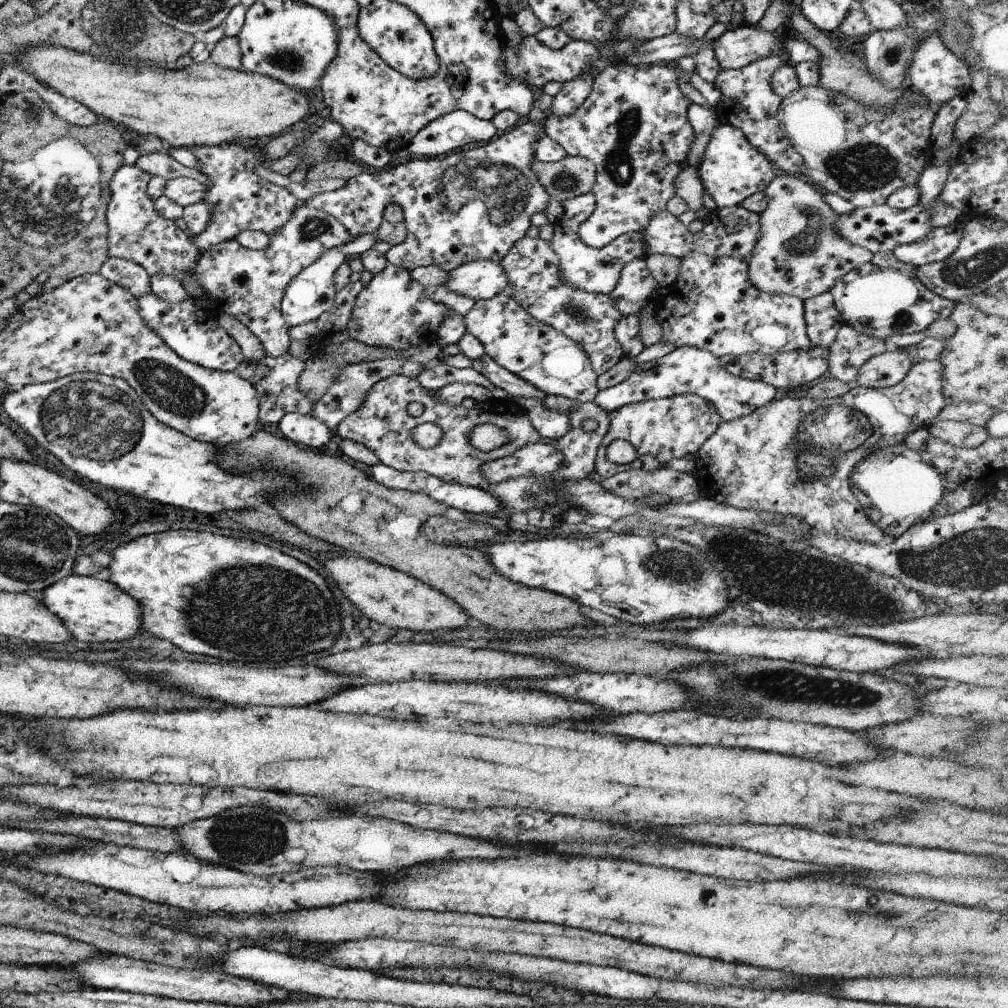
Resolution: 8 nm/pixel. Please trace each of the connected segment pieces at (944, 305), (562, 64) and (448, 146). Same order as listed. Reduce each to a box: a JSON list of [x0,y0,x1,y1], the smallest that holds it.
[[829,262,955,342],[502,35,621,90],[408,110,497,158]]

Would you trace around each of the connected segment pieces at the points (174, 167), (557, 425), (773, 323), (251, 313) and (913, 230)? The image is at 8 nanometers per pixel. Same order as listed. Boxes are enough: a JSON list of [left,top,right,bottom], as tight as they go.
[[135,149,201,181],[512,398,572,440],[655,252,812,358],[195,203,352,356],[836,204,932,254]]

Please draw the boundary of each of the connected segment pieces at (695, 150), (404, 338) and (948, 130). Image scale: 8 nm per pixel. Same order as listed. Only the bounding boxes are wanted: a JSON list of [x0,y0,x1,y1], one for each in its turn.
[[686,103,721,168],[349,266,446,352],[932,95,967,148]]

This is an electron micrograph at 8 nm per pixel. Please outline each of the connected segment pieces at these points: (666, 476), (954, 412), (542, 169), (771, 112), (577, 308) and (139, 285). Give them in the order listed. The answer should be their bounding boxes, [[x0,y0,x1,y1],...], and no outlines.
[[598,466,699,501],[937,402,997,428],[532,155,596,202],[713,56,804,175],[499,236,627,376],[99,256,152,298]]

